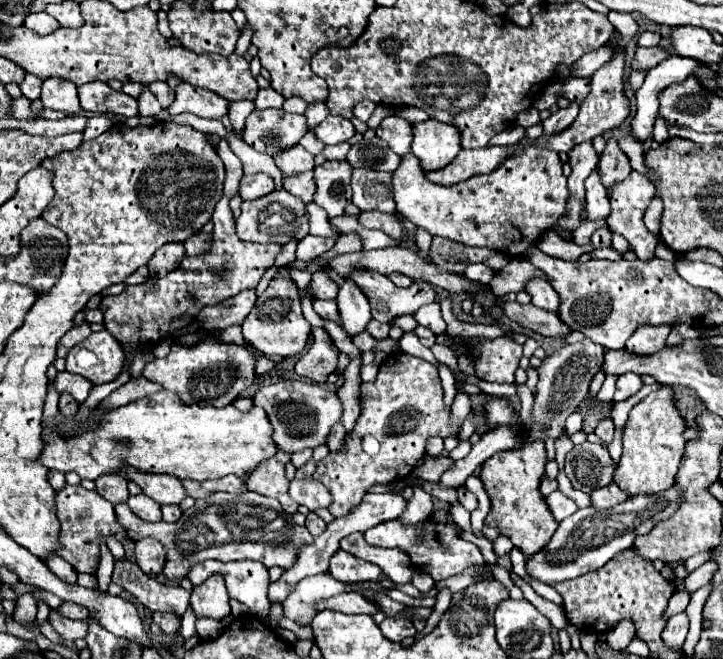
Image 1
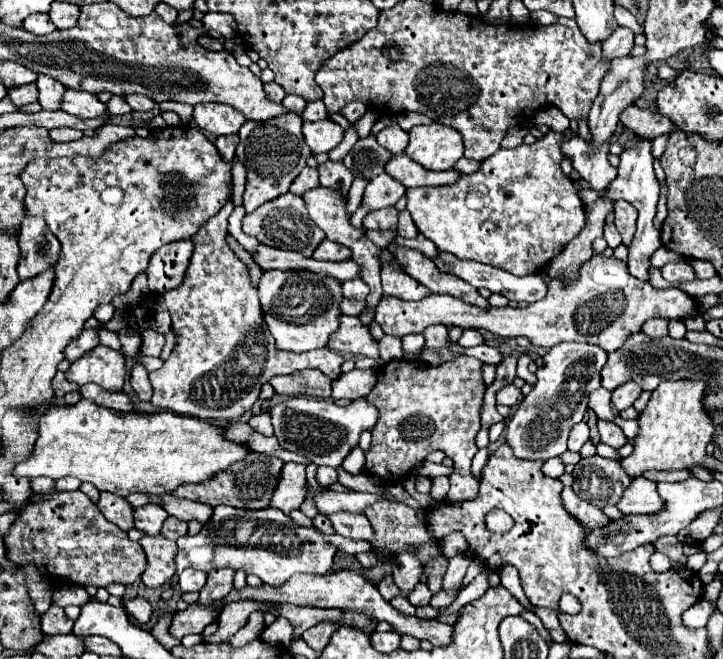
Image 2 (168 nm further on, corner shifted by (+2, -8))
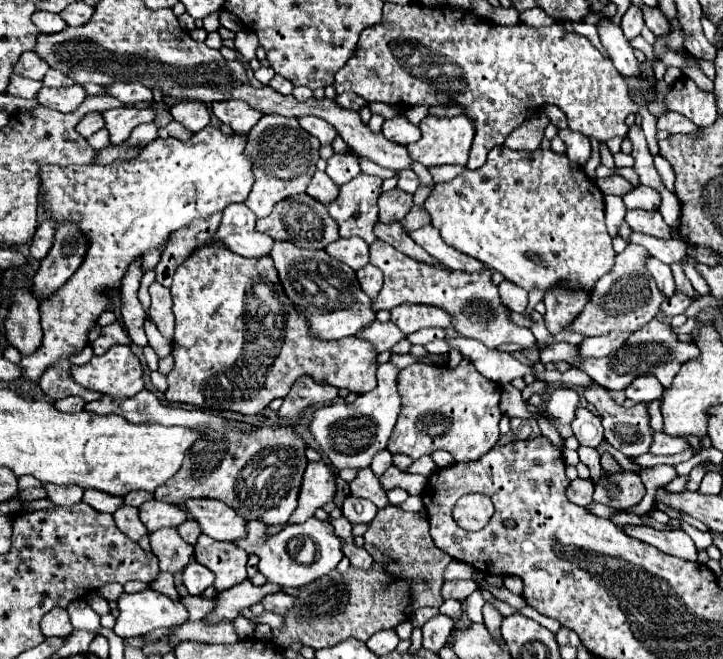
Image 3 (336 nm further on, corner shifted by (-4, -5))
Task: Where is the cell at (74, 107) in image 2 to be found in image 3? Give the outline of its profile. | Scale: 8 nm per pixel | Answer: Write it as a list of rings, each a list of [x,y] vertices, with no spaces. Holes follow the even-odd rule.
[[[81,85],[59,87],[59,89],[41,87],[35,99],[43,107],[49,107],[49,109],[55,109],[55,111],[61,111],[61,113],[69,113],[69,111],[75,111],[83,103],[85,95],[87,93]]]

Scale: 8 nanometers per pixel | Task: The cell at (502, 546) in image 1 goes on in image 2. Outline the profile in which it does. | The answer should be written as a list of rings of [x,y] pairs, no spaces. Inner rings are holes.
[[[503,564],[501,570],[499,570],[499,574],[501,574],[501,584],[527,608],[529,606],[529,600],[527,600],[523,588],[519,584],[519,572],[517,572],[517,568],[511,566],[511,564]]]

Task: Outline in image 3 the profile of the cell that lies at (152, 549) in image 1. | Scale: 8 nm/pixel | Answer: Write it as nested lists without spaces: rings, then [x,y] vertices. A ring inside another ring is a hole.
[[[165,527],[149,533],[153,555],[159,559],[159,569],[169,573],[183,571],[193,559],[193,547],[181,541],[175,527]]]

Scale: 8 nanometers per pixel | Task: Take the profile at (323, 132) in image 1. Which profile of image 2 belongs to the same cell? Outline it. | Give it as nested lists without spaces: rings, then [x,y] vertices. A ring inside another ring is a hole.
[[[329,118],[321,122],[303,122],[303,136],[313,154],[333,150],[343,140],[343,134],[343,128]]]

